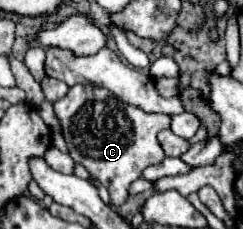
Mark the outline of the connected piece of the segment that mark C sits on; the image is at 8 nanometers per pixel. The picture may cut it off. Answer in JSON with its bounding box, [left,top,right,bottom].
[52,84,170,206]

